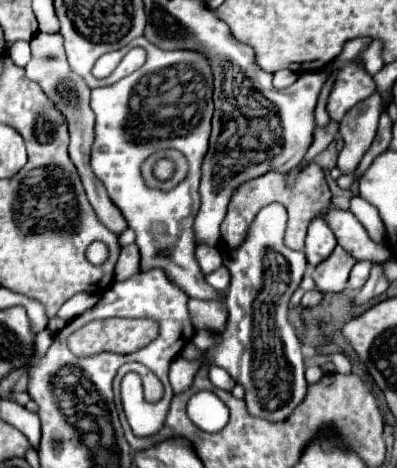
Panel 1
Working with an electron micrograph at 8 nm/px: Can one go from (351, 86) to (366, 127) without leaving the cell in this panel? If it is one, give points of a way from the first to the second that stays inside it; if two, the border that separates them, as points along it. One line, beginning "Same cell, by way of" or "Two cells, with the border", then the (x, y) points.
Two cells, with the border (339, 124), (342, 122), (344, 115), (354, 105), (369, 99), (377, 92)

